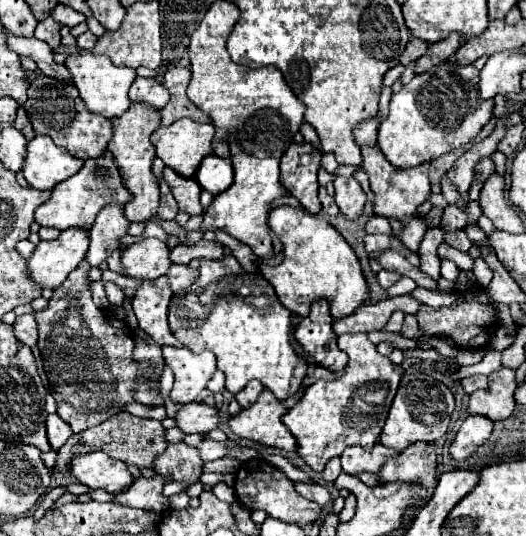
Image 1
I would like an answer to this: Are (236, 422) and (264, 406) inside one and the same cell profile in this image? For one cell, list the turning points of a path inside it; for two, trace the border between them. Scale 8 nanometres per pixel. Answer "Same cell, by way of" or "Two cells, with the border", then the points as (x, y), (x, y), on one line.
Same cell, by way of (243, 427)

